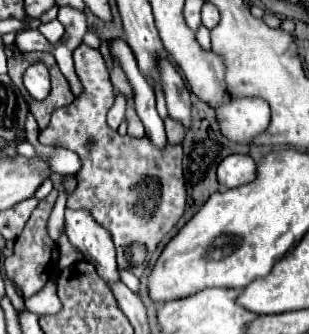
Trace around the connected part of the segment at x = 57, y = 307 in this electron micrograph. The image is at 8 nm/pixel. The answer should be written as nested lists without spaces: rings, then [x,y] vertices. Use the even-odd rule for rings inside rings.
[[[49,280],[39,294],[27,298],[25,304],[27,304],[29,312],[33,312],[33,314],[37,314],[37,316],[57,314],[57,312],[61,312],[61,308],[63,308],[63,306],[61,306],[61,300],[59,300],[59,296],[57,296],[57,288],[55,288],[55,282],[53,282],[53,280]]]

